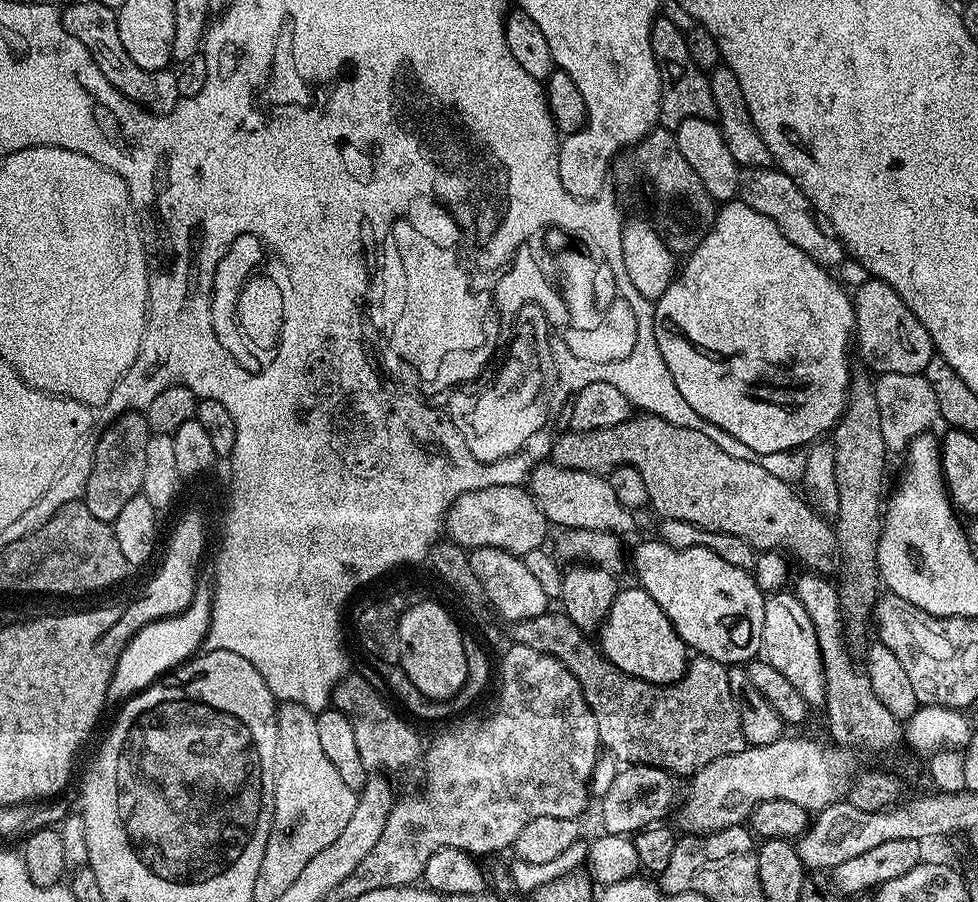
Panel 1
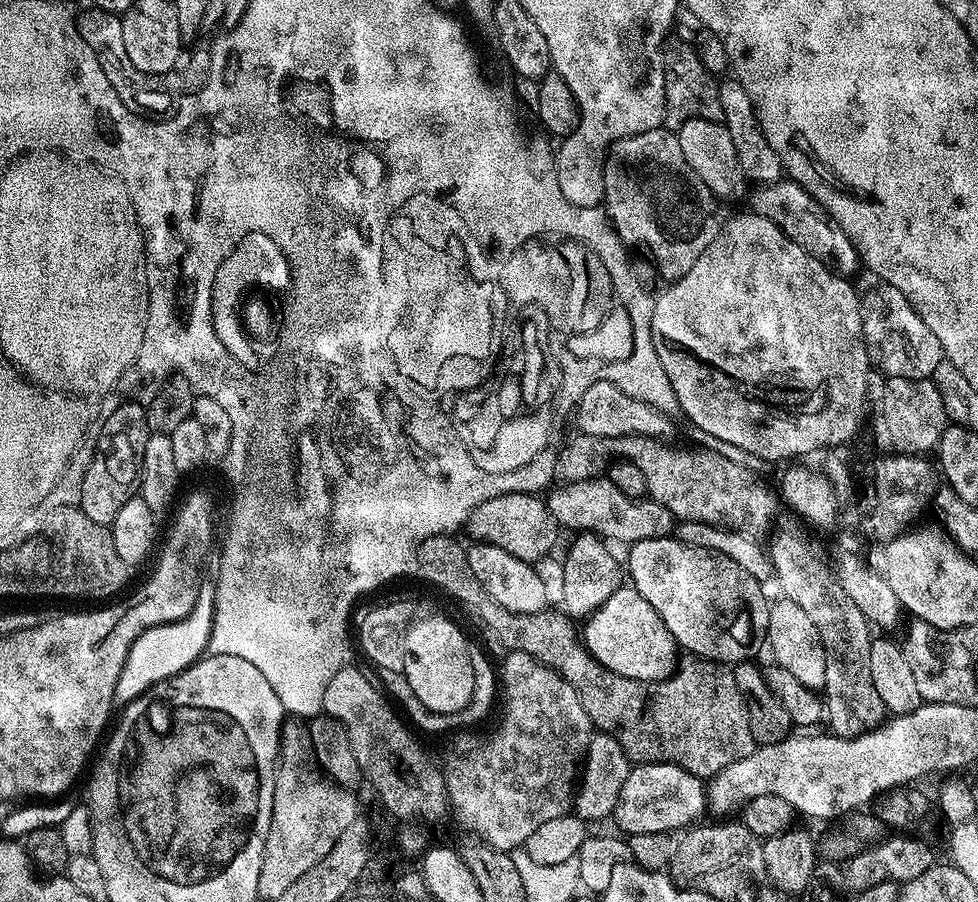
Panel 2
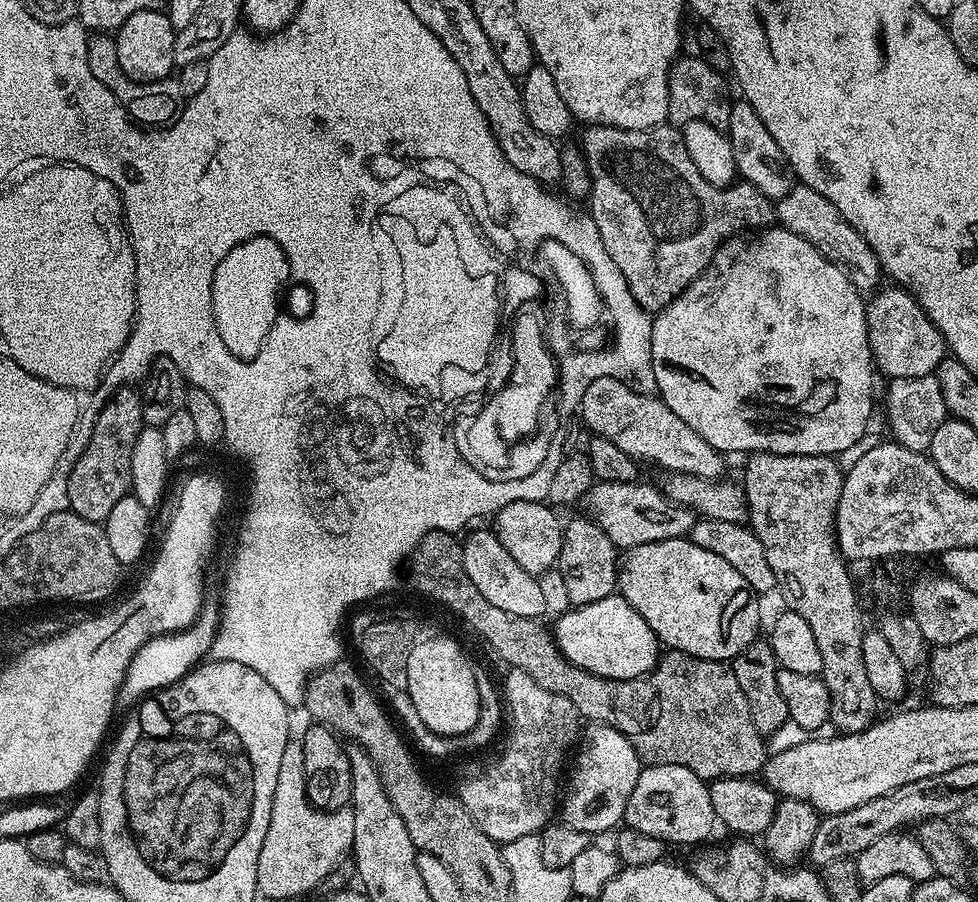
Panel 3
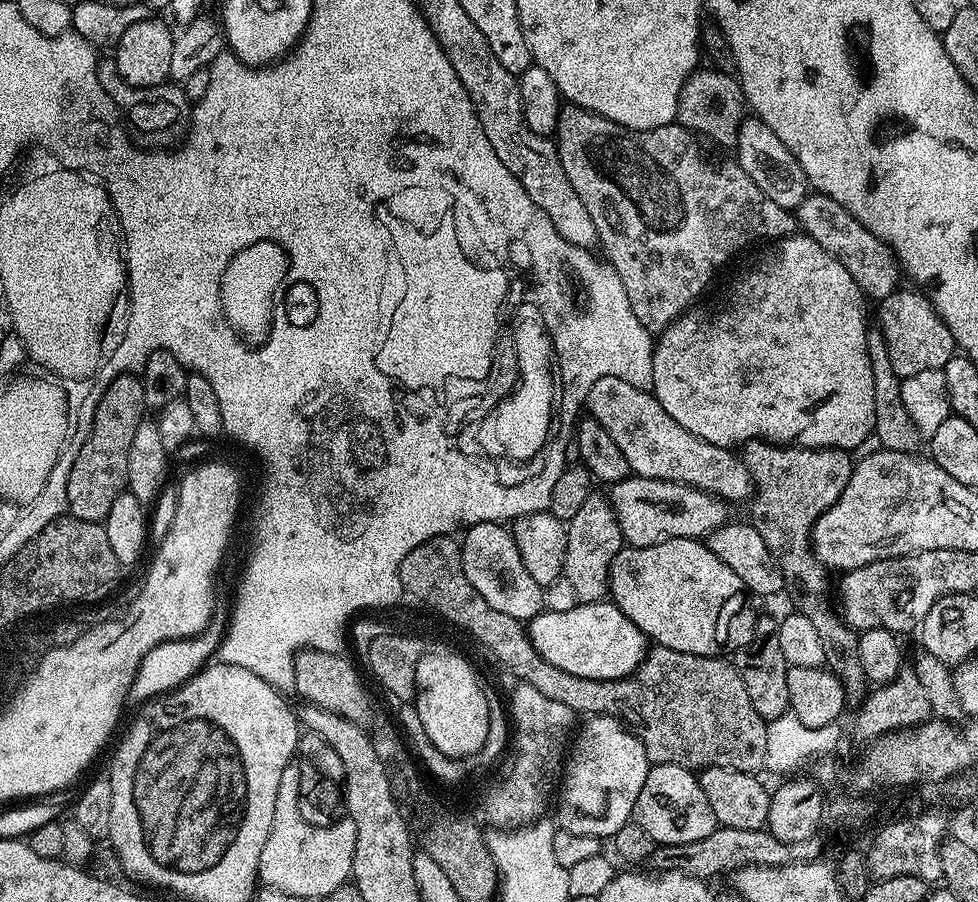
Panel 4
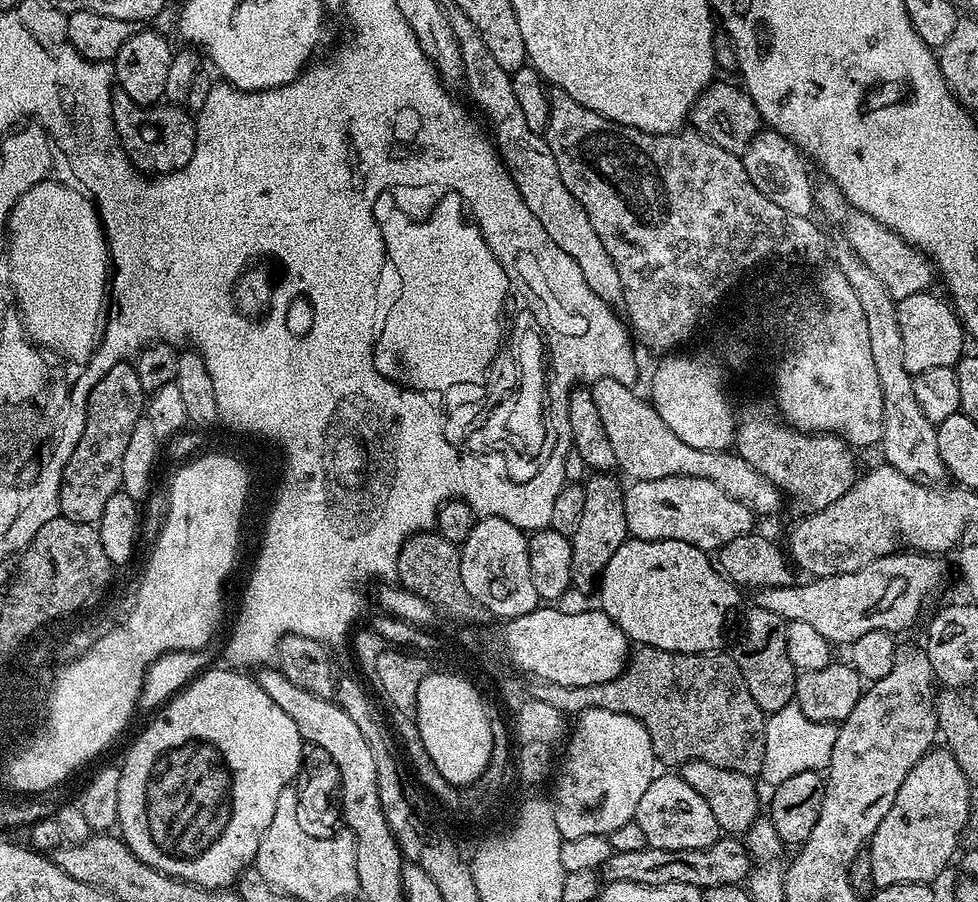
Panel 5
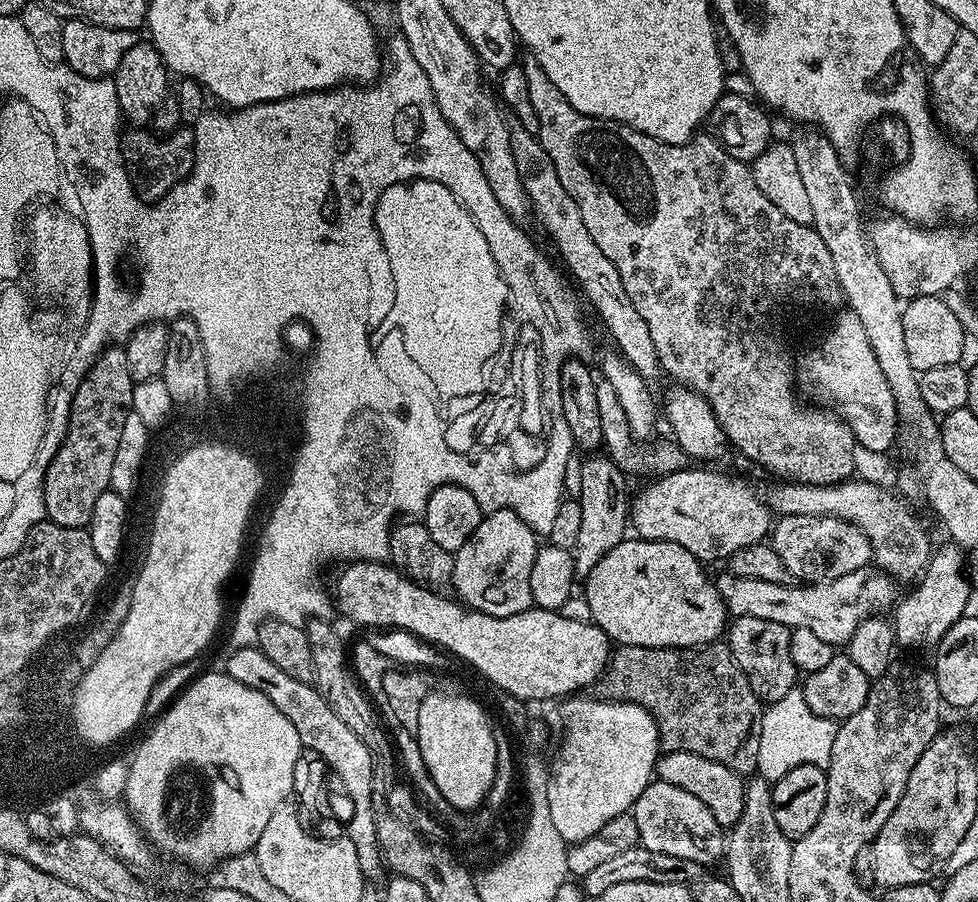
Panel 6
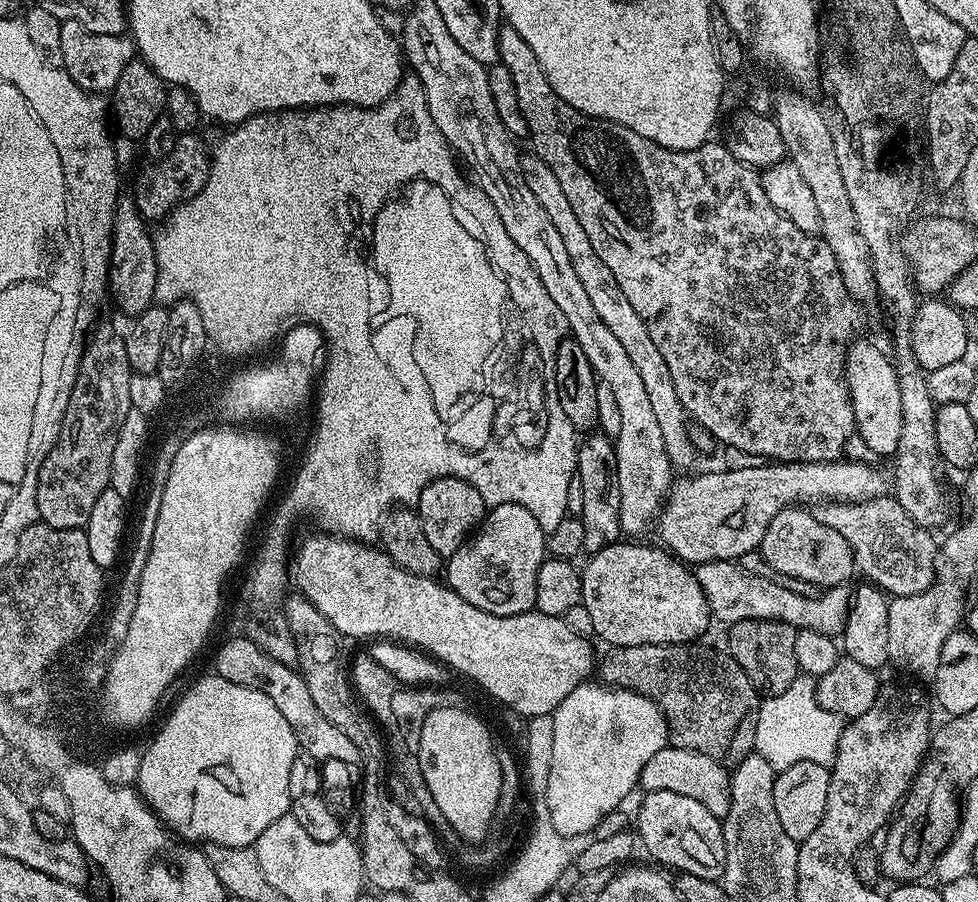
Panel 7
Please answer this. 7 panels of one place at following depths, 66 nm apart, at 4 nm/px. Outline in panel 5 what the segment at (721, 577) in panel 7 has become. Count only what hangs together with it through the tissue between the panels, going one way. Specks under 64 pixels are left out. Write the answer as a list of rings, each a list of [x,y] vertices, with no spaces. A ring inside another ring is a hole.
[[[897,550],[890,556],[883,556],[866,566],[862,570],[850,574],[837,576],[821,576],[809,579],[809,584],[793,582],[790,586],[777,588],[761,588],[755,593],[755,607],[770,610],[770,614],[778,614],[784,620],[807,622],[814,626],[822,638],[826,638],[833,646],[851,646],[862,634],[870,634],[874,630],[899,634],[903,628],[908,628],[920,616],[924,608],[924,600],[928,600],[944,584],[948,576],[948,564],[940,554],[925,554],[919,550]]]

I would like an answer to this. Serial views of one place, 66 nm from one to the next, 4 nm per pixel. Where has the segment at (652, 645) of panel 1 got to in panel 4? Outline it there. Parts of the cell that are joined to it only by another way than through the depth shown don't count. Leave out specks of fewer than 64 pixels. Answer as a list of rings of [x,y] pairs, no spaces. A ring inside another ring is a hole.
[[[611,602],[581,604],[565,612],[540,612],[526,624],[534,650],[550,666],[578,678],[620,680],[630,676],[648,654],[650,641],[622,610]]]

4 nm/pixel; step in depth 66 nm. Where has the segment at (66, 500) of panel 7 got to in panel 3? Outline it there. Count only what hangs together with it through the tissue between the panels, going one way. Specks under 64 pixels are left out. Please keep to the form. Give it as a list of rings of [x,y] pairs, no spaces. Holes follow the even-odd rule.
[[[120,386],[116,393],[113,391],[105,399],[94,422],[90,442],[78,462],[74,462],[74,470],[70,470],[68,508],[74,514],[95,524],[103,525],[104,520],[110,518],[110,510],[114,510],[115,504],[122,502],[122,498],[129,495],[132,486],[130,454],[134,442],[138,442],[138,434],[146,427],[144,401],[141,393],[136,393],[132,388],[135,387]]]

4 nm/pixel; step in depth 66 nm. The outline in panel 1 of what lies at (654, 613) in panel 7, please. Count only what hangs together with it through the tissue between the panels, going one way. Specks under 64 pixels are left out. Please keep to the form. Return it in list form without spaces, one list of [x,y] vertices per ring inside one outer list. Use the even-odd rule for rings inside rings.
[[[659,538],[642,541],[632,556],[632,564],[640,579],[637,580],[639,587],[648,591],[650,598],[654,598],[658,606],[662,606],[674,630],[693,653],[714,658],[725,666],[744,666],[761,655],[764,647],[762,630],[766,622],[766,593],[756,584],[755,575],[749,569],[730,566],[730,562],[725,562],[718,558],[718,554],[705,548],[671,548]]]

